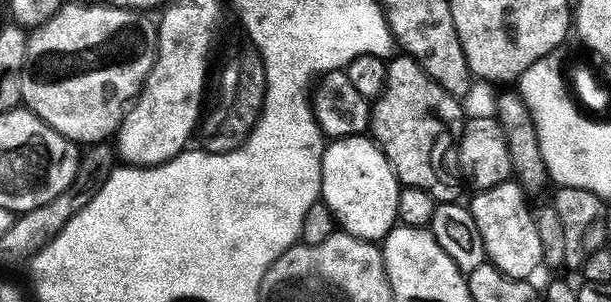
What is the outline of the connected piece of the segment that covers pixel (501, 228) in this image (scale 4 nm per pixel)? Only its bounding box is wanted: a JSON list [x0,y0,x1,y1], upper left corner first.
[469,179,543,278]

